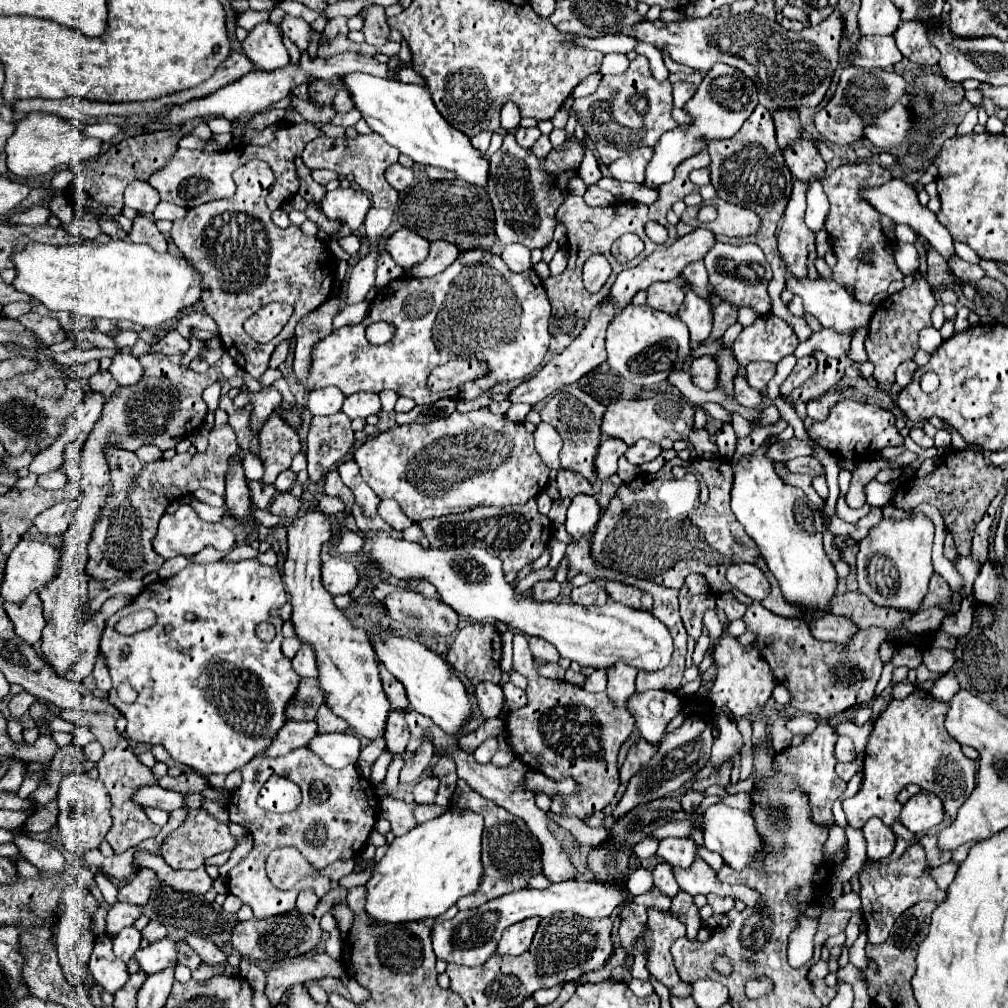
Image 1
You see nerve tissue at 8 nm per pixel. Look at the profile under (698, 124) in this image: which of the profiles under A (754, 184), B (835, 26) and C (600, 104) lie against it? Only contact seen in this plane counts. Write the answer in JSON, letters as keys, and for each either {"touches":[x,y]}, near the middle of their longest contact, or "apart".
{"A":{"touches":[737,132]},"B":{"touches":[743,75]},"C":{"touches":[664,133]}}

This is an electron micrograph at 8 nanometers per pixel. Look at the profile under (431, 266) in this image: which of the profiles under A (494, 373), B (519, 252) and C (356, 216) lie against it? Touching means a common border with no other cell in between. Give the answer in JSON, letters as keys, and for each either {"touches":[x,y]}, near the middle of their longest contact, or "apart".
{"A":{"touches":[438,273]},"B":"apart","C":"apart"}

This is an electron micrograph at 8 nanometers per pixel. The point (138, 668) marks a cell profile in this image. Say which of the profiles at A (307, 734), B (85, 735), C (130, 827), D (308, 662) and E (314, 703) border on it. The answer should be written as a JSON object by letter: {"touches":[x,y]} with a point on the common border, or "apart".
{"A":{"touches":[274,737]},"B":"apart","C":{"touches":[127,737]},"D":{"touches":[294,669]},"E":{"touches":[291,700]}}

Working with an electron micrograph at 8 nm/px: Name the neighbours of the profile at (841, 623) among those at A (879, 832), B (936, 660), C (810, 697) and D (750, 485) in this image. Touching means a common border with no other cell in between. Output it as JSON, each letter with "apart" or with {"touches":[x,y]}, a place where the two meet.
{"A":"apart","B":"apart","C":{"touches":[830,641]},"D":{"touches":[819,618]}}

